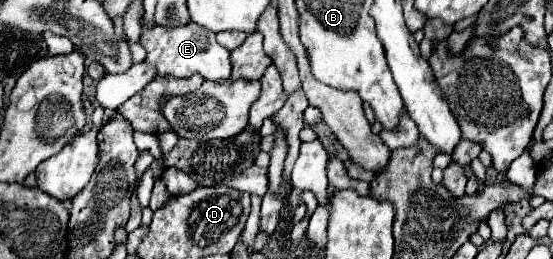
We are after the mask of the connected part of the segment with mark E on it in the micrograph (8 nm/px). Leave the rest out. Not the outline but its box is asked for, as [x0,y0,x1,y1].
[142,23,232,81]

